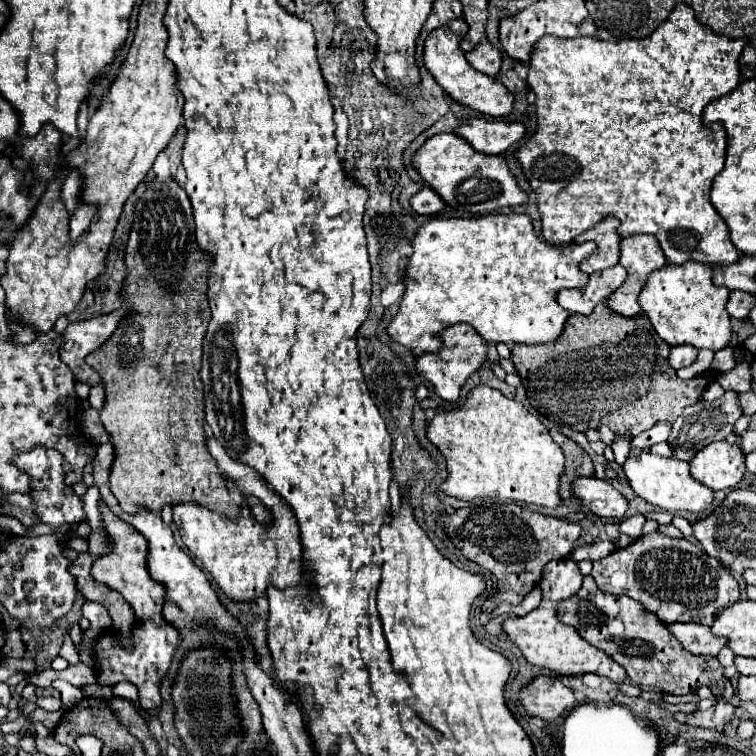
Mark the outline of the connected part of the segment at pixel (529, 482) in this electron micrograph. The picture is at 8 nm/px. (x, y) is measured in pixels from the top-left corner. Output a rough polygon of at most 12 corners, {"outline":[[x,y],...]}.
{"outline":[[476,386],[436,414],[440,490],[556,508],[562,448],[520,402]]}

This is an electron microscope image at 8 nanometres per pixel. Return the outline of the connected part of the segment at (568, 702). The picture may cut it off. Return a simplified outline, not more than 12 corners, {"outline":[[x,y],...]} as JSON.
{"outline":[[552,676],[534,678],[520,692],[528,714],[558,720],[578,704]]}

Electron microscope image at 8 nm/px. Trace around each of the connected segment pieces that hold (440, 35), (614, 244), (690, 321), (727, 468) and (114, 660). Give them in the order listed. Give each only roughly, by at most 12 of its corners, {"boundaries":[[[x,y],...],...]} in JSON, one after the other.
{"boundaries":[[[452,20],[424,42],[424,62],[460,104],[500,118],[514,94],[470,66]],[[604,218],[580,238],[596,242],[582,272],[620,262],[618,218]],[[666,264],[638,302],[658,336],[718,352],[728,288],[708,264]],[[726,440],[690,460],[690,474],[712,490],[734,488],[744,454]],[[98,502],[112,548],[92,578],[134,610],[130,648],[102,632],[96,682],[138,686],[156,712],[182,638],[146,572],[146,538]]]}

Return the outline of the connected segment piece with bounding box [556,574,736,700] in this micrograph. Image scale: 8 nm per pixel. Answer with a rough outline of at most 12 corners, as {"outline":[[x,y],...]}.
{"outline":[[590,574],[558,602],[564,624],[616,660],[636,686],[686,696],[736,692],[706,672],[658,616],[602,594]]}

